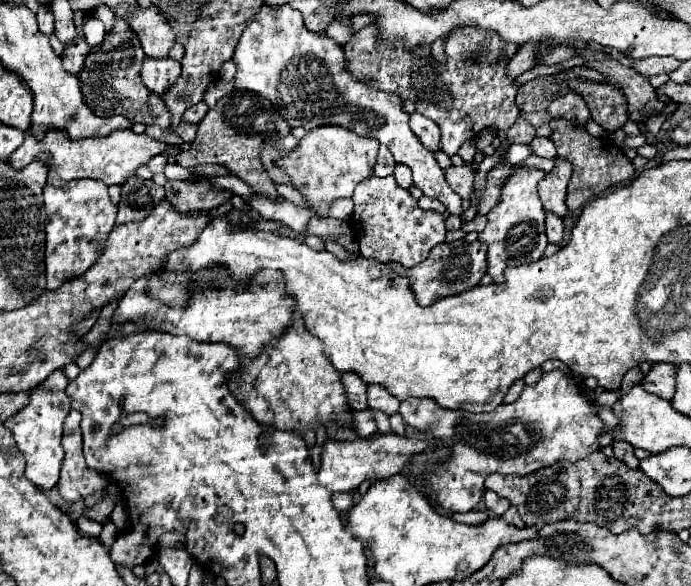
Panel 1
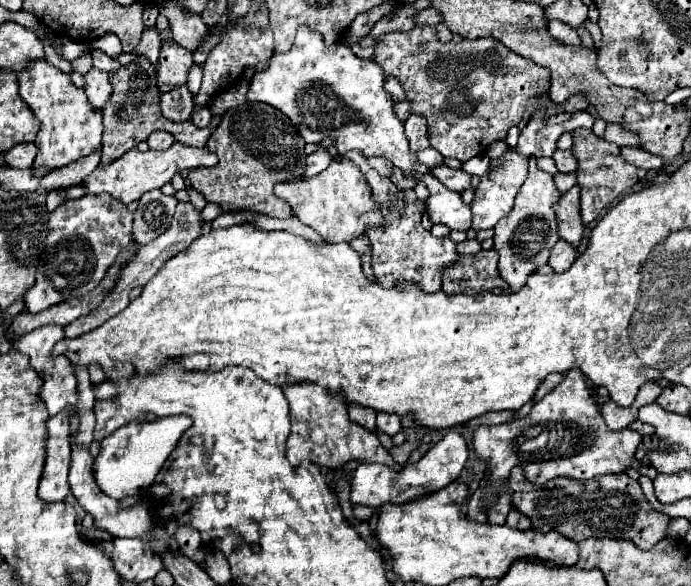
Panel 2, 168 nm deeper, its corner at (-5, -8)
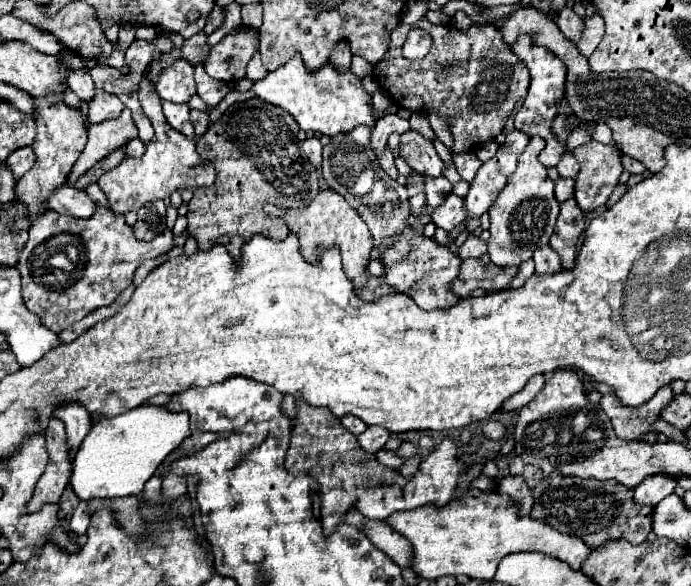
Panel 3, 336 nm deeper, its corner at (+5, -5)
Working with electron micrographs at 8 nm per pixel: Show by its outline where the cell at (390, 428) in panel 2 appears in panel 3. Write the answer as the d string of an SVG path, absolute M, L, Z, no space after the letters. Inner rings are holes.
M368 426L366 432L362 432L358 436L358 444L368 448L370 454L376 454L380 448L384 448L388 438L390 438L390 432L386 428L382 428L382 426Z

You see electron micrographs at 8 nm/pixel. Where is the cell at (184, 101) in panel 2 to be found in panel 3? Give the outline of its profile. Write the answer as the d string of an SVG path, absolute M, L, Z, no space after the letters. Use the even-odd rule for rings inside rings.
M162 102L164 108L164 116L168 120L168 124L178 130L180 134L184 134L190 140L196 140L194 134L194 126L190 122L190 108L186 104L172 104L172 102Z

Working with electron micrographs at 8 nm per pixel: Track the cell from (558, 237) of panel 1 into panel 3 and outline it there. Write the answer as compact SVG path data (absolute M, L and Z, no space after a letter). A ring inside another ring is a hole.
M550 246L538 248L534 252L534 262L536 262L536 274L556 274L562 270L560 258Z

